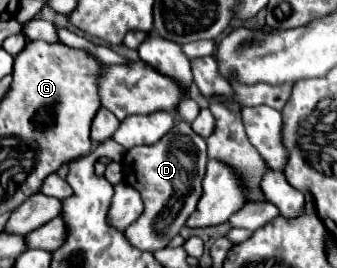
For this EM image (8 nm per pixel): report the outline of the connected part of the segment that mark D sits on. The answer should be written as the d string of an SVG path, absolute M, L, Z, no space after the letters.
M176 122L154 146L130 148L122 158L124 180L142 194L144 212L126 228L128 242L144 252L156 252L170 244L170 240L186 224L188 216L196 210L202 196L202 180L206 174L208 152L206 142L198 136L188 122Z

